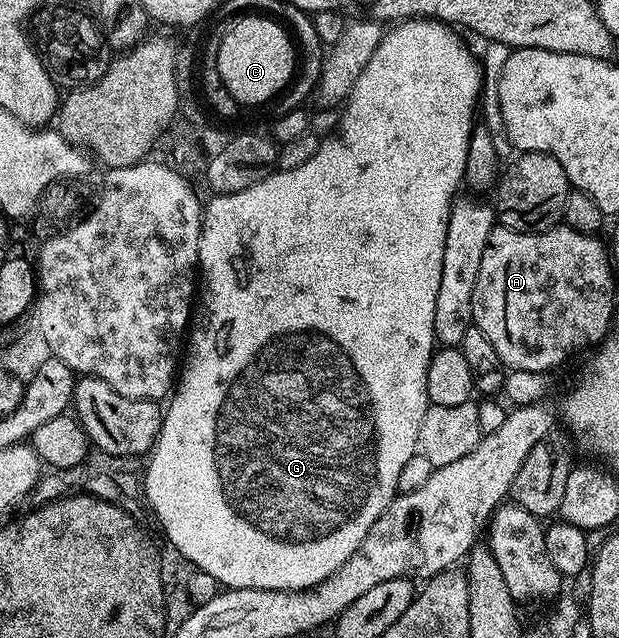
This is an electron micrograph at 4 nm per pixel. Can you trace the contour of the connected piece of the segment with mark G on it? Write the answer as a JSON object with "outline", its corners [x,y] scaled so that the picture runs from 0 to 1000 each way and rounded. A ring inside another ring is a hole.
{"outline":[[[674,27],[641,34],[632,45],[622,47],[614,60],[611,77],[604,77],[604,89],[598,89],[598,97],[591,100],[591,108],[585,108],[585,121],[572,127],[572,139],[565,139],[562,154],[554,163],[556,176],[549,180],[549,194],[543,199],[543,212],[536,212],[528,219],[519,223],[517,232],[494,252],[494,259],[481,259],[481,265],[467,268],[441,266],[438,274],[431,274],[423,284],[404,290],[404,296],[391,296],[378,303],[344,304],[338,318],[331,317],[323,339],[323,382],[320,384],[320,473],[313,481],[313,492],[307,500],[307,511],[300,520],[300,555],[294,563],[294,574],[288,582],[288,592],[281,602],[281,618],[270,627],[271,644],[263,646],[258,660],[258,682],[252,687],[252,694],[237,715],[239,740],[231,740],[233,774],[239,779],[239,793],[244,795],[252,818],[257,820],[265,840],[281,853],[286,864],[304,875],[318,895],[339,898],[339,904],[349,908],[351,915],[368,923],[396,920],[397,923],[423,923],[425,926],[493,926],[498,920],[514,917],[527,911],[548,889],[585,854],[591,835],[598,835],[598,823],[617,810],[617,804],[630,793],[633,784],[640,781],[643,771],[643,741],[649,741],[649,734],[656,730],[656,723],[674,712],[675,672],[682,672],[682,654],[688,654],[693,641],[691,618],[688,616],[688,578],[698,564],[698,549],[706,542],[704,524],[701,522],[701,503],[695,497],[685,500],[651,500],[646,494],[633,494],[633,487],[645,484],[651,475],[659,475],[664,469],[687,469],[696,472],[708,466],[708,447],[714,440],[714,397],[721,390],[721,359],[727,346],[730,321],[740,310],[743,290],[751,285],[750,266],[756,251],[756,235],[759,234],[759,215],[763,201],[772,193],[772,163],[779,155],[779,138],[785,129],[785,119],[775,113],[775,99],[763,88],[763,80],[735,55],[732,44],[725,38],[712,36],[709,30],[687,30]]]}

